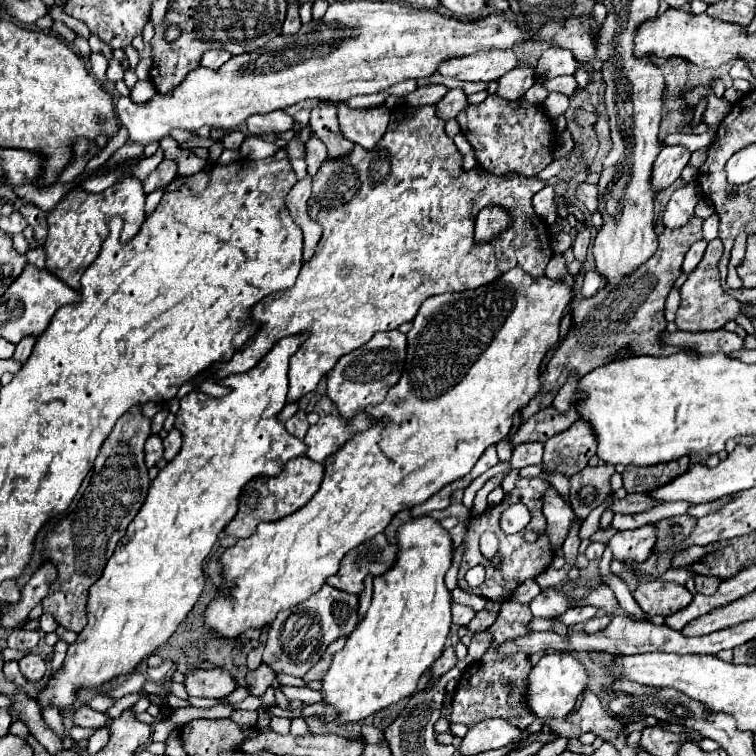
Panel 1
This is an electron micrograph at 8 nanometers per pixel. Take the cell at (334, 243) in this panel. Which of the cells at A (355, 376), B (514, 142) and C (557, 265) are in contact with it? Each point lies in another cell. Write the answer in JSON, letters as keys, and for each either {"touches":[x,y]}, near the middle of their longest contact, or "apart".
{"A":{"touches":[356,348]},"B":{"touches":[489,172]},"C":{"touches":[546,264]}}

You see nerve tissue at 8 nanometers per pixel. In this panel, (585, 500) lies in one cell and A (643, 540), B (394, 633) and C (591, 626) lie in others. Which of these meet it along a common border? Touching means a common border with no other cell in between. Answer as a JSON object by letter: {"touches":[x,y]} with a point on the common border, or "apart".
{"A":"apart","B":"apart","C":"apart"}

